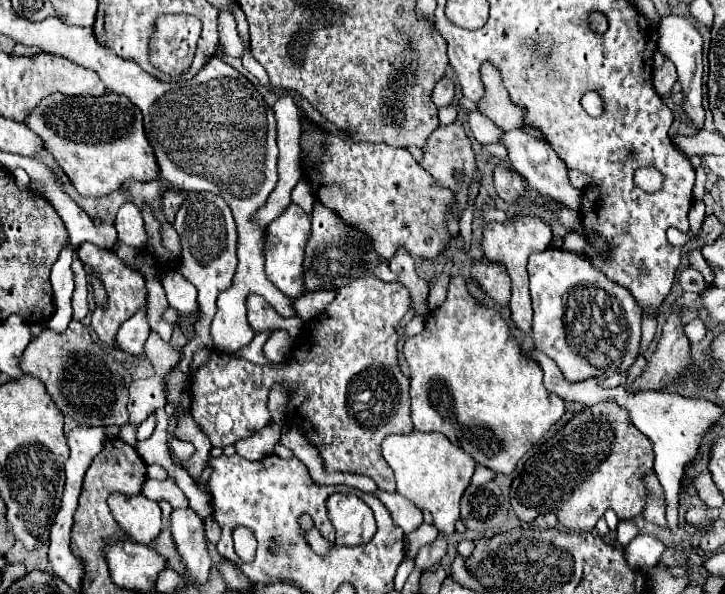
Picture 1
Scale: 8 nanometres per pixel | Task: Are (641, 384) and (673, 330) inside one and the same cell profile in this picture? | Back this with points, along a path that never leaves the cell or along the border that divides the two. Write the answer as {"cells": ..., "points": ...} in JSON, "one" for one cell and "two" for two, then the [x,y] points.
{"cells":"one","points":[[663,360]]}

